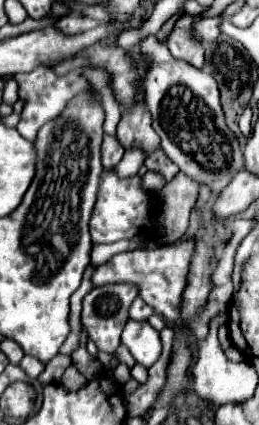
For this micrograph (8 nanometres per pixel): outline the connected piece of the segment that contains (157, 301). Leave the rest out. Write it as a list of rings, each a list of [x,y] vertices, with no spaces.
[[[178,241],[174,245],[164,245],[158,249],[136,249],[128,253],[114,255],[108,263],[94,267],[92,271],[92,285],[102,287],[112,283],[132,283],[138,287],[138,295],[154,309],[154,313],[162,315],[168,323],[178,321],[180,317],[180,299],[186,283],[186,273],[192,257],[194,241]]]

